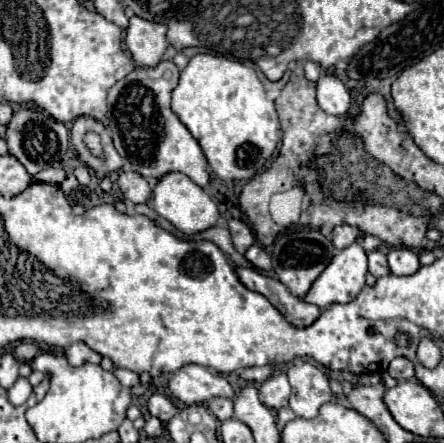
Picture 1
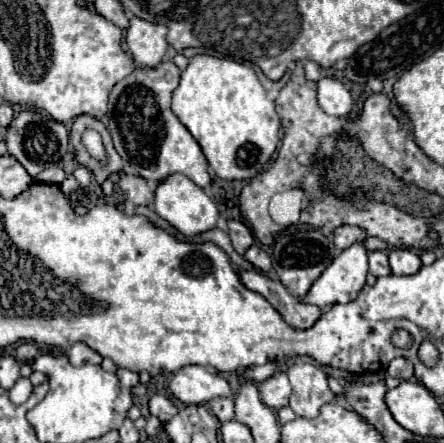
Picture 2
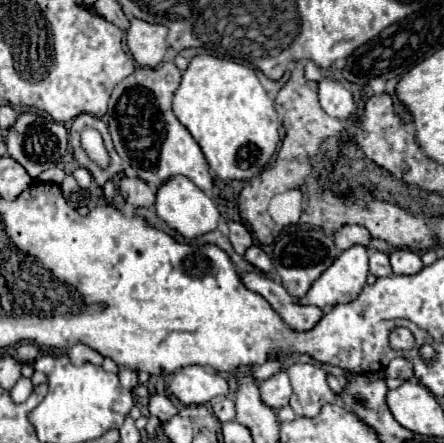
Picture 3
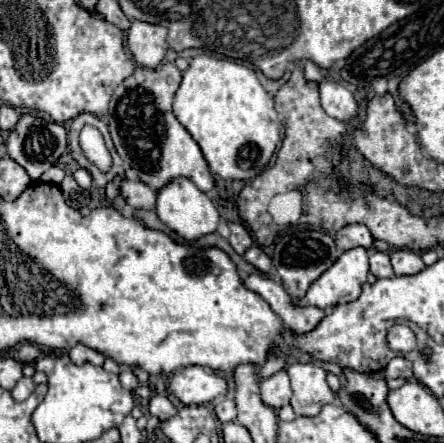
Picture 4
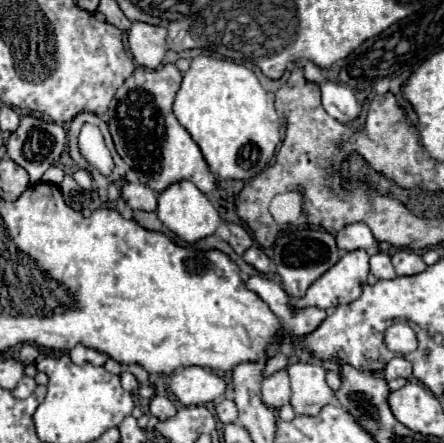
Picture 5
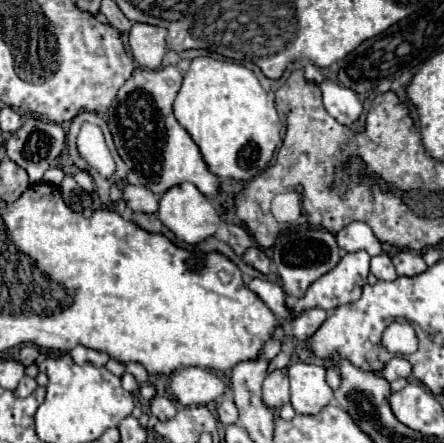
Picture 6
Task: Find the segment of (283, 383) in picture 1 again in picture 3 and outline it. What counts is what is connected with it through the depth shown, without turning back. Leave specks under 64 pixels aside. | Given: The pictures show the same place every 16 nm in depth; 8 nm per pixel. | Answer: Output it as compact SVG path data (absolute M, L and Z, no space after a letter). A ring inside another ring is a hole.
M280 370L268 380L260 382L260 394L262 394L262 402L274 410L286 406L292 396L292 388L290 388L286 370Z

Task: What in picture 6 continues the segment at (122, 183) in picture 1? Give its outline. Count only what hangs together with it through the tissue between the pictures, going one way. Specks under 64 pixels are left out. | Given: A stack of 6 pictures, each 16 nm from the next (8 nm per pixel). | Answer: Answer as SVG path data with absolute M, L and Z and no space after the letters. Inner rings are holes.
M126 186L124 188L124 200L132 212L146 212L146 214L158 212L158 198L148 188Z

